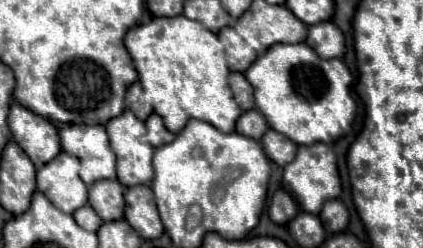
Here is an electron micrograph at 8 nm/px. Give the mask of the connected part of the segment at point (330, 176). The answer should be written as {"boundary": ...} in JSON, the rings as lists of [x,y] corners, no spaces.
{"boundary":[[[316,142],[312,146],[298,146],[296,158],[288,166],[284,166],[284,188],[296,198],[302,210],[318,214],[326,200],[340,196],[340,176],[334,150],[324,142]]]}

